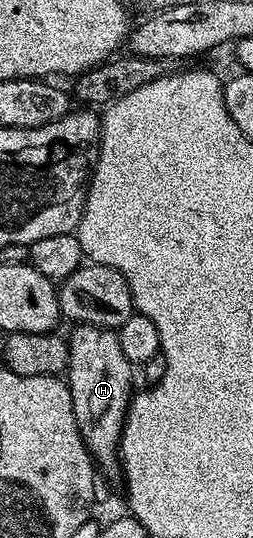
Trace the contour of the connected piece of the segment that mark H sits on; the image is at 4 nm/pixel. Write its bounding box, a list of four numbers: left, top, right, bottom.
[67,324,135,476]

